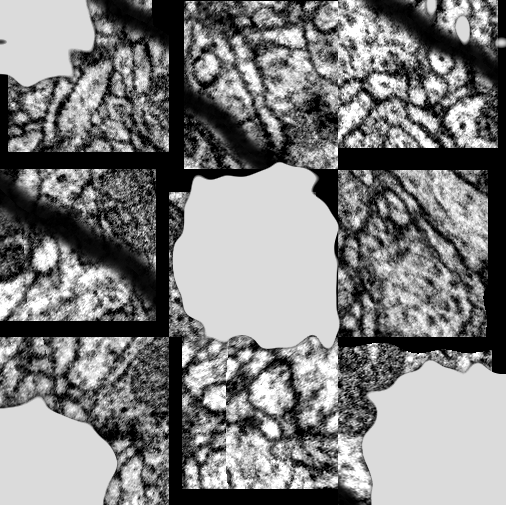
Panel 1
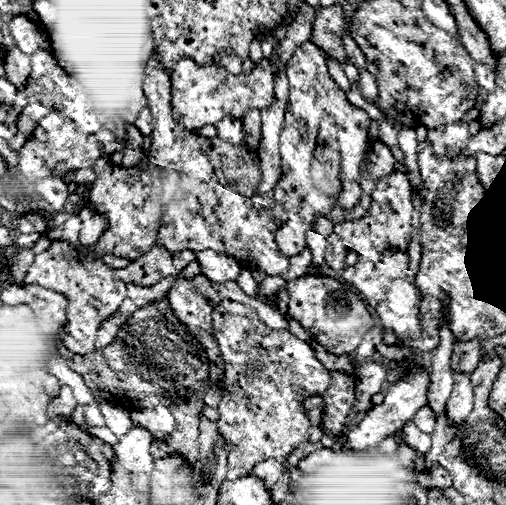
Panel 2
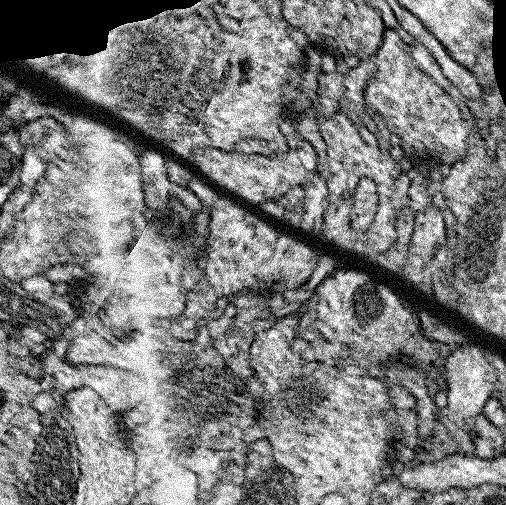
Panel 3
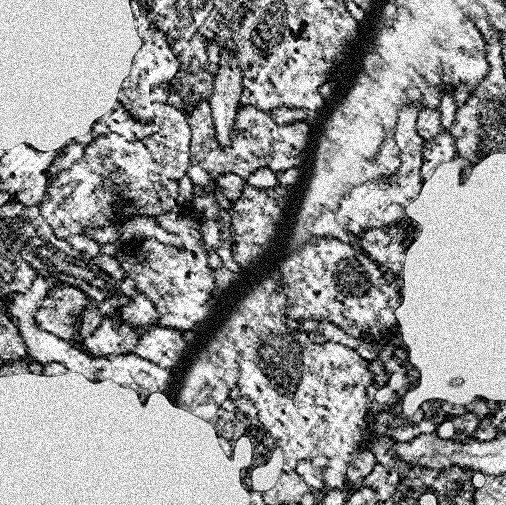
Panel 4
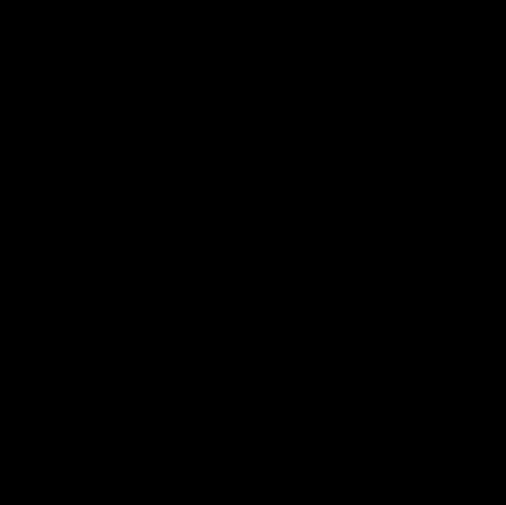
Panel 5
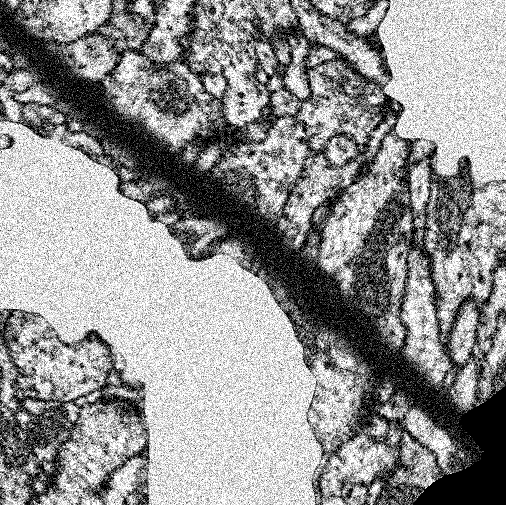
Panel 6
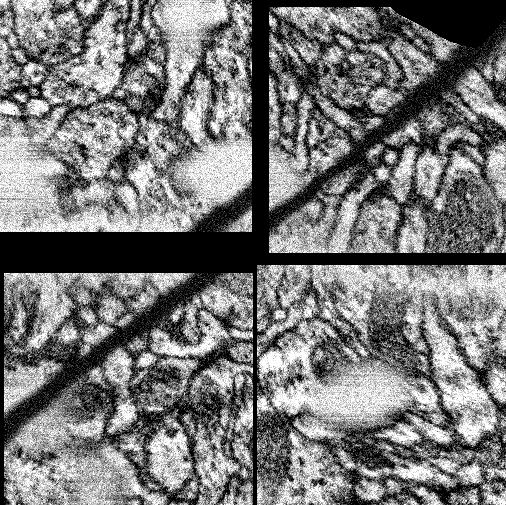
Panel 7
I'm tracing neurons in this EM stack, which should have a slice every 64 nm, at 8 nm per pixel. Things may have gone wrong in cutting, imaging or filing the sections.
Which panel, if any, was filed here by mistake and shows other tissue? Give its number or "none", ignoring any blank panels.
none

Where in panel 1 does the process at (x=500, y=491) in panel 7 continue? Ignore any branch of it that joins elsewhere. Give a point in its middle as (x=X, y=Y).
(x=116, y=82)

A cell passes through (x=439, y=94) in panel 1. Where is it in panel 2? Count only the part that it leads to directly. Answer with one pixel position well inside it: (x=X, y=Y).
(x=233, y=208)

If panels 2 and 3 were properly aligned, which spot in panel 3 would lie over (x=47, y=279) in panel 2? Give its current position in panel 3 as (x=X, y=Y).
(x=93, y=358)

